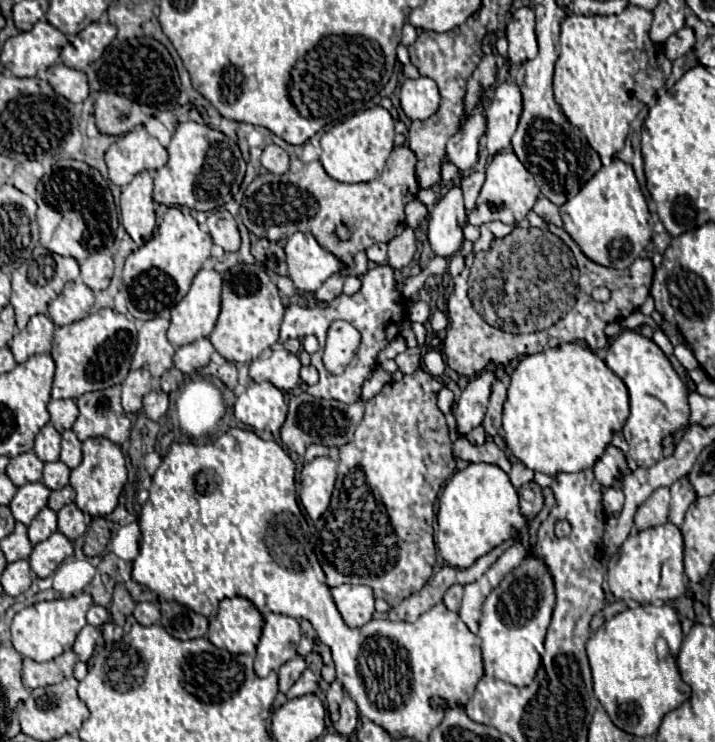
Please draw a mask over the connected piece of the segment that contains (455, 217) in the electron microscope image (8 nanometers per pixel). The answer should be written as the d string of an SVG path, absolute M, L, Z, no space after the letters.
M460 188L448 190L432 208L428 222L428 240L432 252L442 258L454 256L462 242L462 226L466 224L466 208L462 202Z

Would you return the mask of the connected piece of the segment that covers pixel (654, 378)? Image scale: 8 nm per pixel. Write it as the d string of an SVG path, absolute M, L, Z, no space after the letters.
M624 330L610 342L606 366L624 380L630 392L630 416L624 424L624 438L630 446L628 454L638 466L654 466L662 458L662 438L672 436L688 422L688 390L666 354L650 338L634 330Z

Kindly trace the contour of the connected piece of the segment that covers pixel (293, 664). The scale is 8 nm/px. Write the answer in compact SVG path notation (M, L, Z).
M296 656L294 660L286 662L280 670L278 670L278 678L280 678L280 692L286 694L290 690L290 686L300 678L300 674L308 668L308 662L302 656Z

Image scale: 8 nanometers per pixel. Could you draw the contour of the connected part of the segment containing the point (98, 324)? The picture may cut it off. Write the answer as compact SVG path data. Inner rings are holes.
M110 308L94 310L90 316L74 324L56 328L54 342L52 342L52 358L56 362L52 398L76 400L86 392L104 390L104 388L122 384L122 380L130 372L136 338L138 338L138 332L134 322Z

